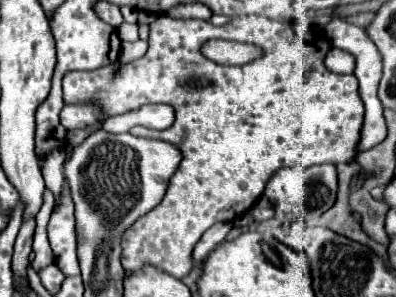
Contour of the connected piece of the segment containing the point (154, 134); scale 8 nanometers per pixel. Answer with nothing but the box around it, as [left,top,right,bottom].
[64,16,364,278]

